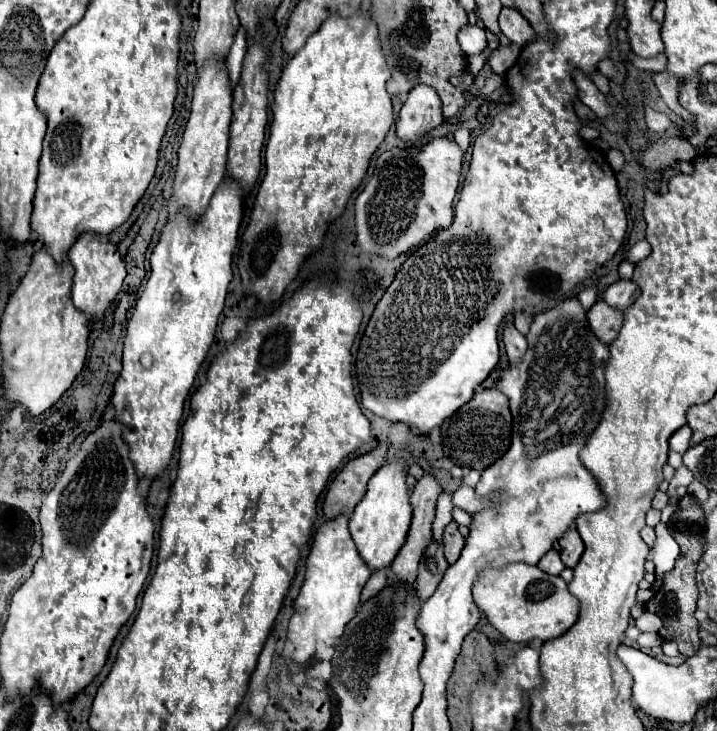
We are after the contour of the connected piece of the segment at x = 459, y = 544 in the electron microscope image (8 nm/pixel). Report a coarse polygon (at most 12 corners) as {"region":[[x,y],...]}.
{"region":[[457,522],[445,526],[445,554],[459,554],[465,538],[457,530]]}

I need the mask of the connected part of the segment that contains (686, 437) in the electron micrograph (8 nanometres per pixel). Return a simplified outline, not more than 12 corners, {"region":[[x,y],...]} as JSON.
{"region":[[679,428],[669,440],[671,450],[683,452],[689,448],[693,430]]}

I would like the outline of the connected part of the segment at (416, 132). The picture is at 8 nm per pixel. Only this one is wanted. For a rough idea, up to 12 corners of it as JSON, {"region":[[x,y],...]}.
{"region":[[419,84],[399,112],[397,136],[419,140],[443,122],[437,90]]}

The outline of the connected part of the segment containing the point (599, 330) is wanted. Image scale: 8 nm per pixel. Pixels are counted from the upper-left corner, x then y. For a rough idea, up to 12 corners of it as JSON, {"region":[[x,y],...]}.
{"region":[[603,300],[587,312],[591,332],[603,344],[619,334],[623,312]]}

